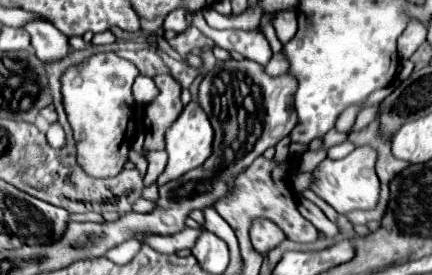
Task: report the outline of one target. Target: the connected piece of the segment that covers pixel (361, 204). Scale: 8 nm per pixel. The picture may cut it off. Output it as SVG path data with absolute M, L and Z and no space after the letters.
M370 146L354 148L348 156L340 158L340 160L324 158L314 168L312 182L308 188L318 198L328 202L338 214L348 214L352 210L372 210L372 208L376 208L378 194L380 194L380 182L374 172L374 162L376 162L376 150L372 150Z

